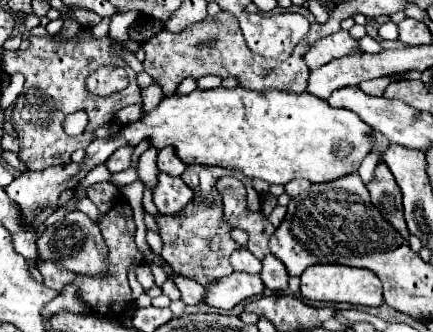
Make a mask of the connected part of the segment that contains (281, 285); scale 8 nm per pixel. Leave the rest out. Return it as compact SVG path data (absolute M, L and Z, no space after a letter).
M267 254L267 258L263 258L261 280L271 290L287 290L289 274L287 274L285 266L273 254Z

